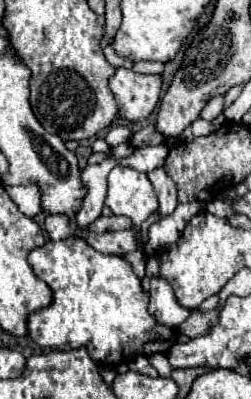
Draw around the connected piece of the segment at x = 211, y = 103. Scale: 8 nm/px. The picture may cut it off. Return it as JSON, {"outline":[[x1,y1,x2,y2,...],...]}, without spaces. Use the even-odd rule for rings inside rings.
{"outline":[[214,96,214,98,208,100,208,104,204,106,204,110,202,110,200,116,204,120,214,120,222,110,224,110,224,96]]}

